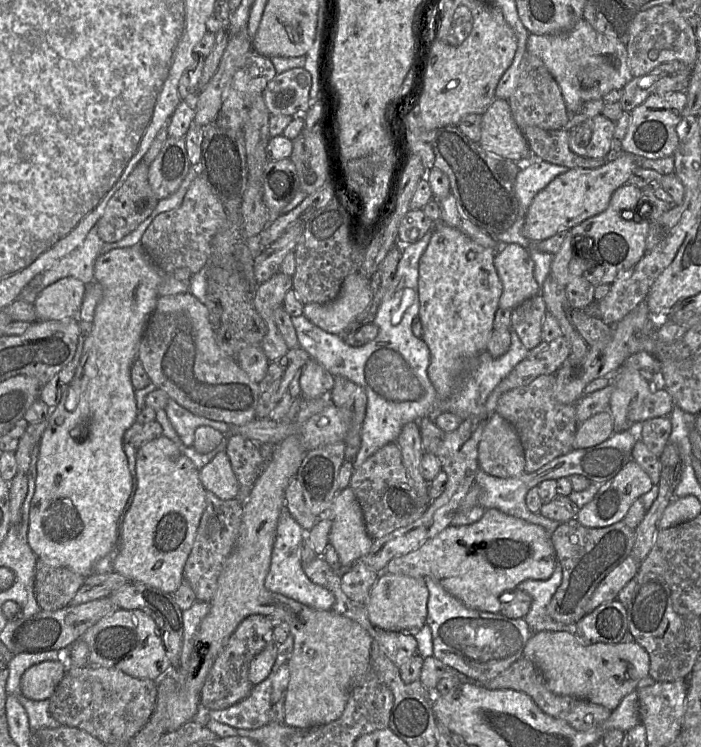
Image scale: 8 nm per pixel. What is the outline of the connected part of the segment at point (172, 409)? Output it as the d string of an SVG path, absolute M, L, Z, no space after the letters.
M172 398L168 399L164 410L173 428L178 433L182 445L185 447L193 447L194 433L200 426L212 427L223 434L230 431L231 426L229 424L197 416L179 405Z

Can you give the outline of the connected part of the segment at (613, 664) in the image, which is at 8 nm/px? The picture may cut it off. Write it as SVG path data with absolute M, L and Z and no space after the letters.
M572 630L533 633L522 656L541 671L553 693L585 699L610 710L614 710L625 695L636 690L641 679L649 676L649 655L638 643L621 641L584 645Z

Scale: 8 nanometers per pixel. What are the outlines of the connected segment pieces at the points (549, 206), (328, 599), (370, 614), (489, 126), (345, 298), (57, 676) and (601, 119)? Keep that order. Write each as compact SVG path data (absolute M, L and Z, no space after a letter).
M622 153L601 167L572 168L557 176L534 197L529 206L523 226L524 236L531 242L540 242L606 210L613 193L628 184L630 176L640 168L639 158L634 154Z
M286 507L283 508L278 519L270 567L264 586L271 592L284 595L311 608L323 611L331 610L335 602L332 592L313 583L302 568L301 550L306 535L306 530L292 517Z
M380 574L366 601L367 617L378 629L414 635L426 624L428 596L429 592L423 578Z
M496 98L482 114L481 138L478 143L485 151L517 163L531 159L527 139L513 119L505 99Z
M355 272L346 277L336 299L326 304L304 305L303 315L322 330L344 335L372 301L370 279Z
M61 660L32 665L21 676L22 694L36 701L50 699L66 671L67 666Z
M600 113L570 130L570 148L583 157L604 158L611 152L614 130L615 122Z

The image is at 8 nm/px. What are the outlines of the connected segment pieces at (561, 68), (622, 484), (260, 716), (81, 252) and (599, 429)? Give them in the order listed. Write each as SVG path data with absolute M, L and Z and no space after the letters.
M584 18L565 32L530 34L526 52L540 58L555 78L569 114L587 101L601 99L611 90L623 89L634 78L627 64L626 45L597 32Z
M631 460L614 478L601 485L593 499L583 506L576 517L588 528L602 528L622 521L633 502L651 490L653 483L646 472Z
M275 662L271 673L255 685L250 694L238 703L222 710L210 710L209 717L233 728L254 730L270 722L272 682L280 667Z
M96 224L78 248L42 273L43 289L64 277L77 278L85 285L92 283L94 263L101 254L103 245L104 242L98 235Z
M606 410L580 424L574 440L574 449L596 446L609 439L614 432L613 418Z

